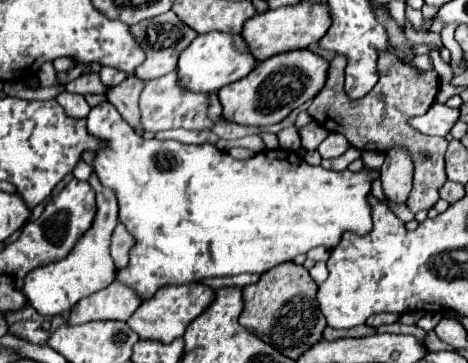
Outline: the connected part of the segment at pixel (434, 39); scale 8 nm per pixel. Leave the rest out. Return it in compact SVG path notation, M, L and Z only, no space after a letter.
M408 20L406 22L405 35L410 45L435 44L443 47L439 33L415 30Z

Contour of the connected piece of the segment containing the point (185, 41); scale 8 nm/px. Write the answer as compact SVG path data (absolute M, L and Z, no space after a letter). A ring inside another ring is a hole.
M168 11L164 15L158 15L154 19L146 19L134 27L130 27L134 37L138 39L138 43L142 45L142 49L146 51L146 61L136 69L136 77L144 79L144 81L150 81L150 79L156 79L156 77L162 77L170 71L176 69L176 63L178 63L178 57L180 53L196 39L196 31L190 29L188 25L184 25L178 15L174 15L174 11Z

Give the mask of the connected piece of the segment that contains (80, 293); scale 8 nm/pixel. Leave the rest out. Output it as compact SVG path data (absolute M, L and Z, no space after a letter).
M91 174L90 185L96 189L98 199L98 213L94 219L94 225L82 235L82 239L76 243L72 253L64 257L62 261L38 267L28 273L24 283L24 293L28 297L28 303L40 313L40 315L60 315L70 311L82 297L88 297L104 287L108 287L116 279L116 265L110 257L110 235L118 223L118 201L114 191L104 187L98 177Z

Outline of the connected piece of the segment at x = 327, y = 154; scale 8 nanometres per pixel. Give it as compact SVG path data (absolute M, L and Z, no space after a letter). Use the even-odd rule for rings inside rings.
M330 133L318 147L318 153L322 159L334 159L334 157L340 157L342 153L346 153L348 149L348 141L344 135L340 133Z

